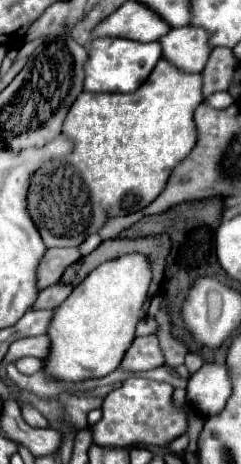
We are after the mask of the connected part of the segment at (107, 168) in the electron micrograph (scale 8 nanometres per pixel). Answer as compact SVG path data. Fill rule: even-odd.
M159 59L145 85L133 93L81 93L77 97L63 127L63 133L75 141L75 151L65 157L65 161L81 173L81 179L89 187L95 229L99 229L109 217L129 215L145 209L165 189L171 171L185 159L185 155L191 153L197 143L193 111L203 101L201 89L201 73L185 73L167 59Z

